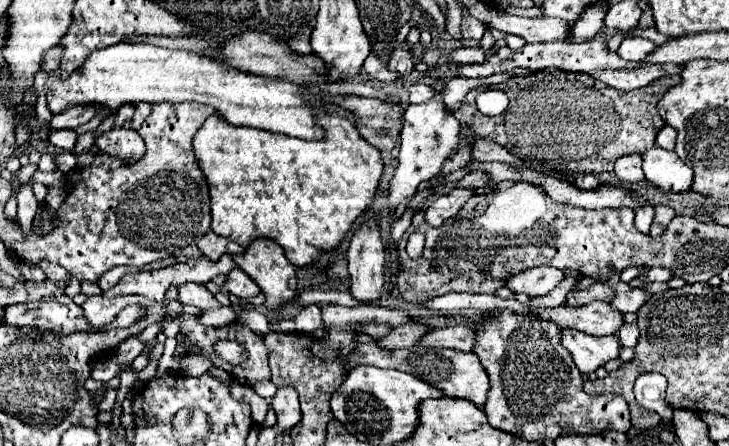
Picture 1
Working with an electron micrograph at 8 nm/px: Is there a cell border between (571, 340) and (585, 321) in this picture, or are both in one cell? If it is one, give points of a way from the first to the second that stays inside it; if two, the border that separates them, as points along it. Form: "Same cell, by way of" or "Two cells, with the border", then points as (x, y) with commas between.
Two cells, with the border (561, 329), (571, 328), (580, 332), (585, 332), (586, 334), (593, 334), (594, 336), (607, 336), (610, 334), (617, 335)

